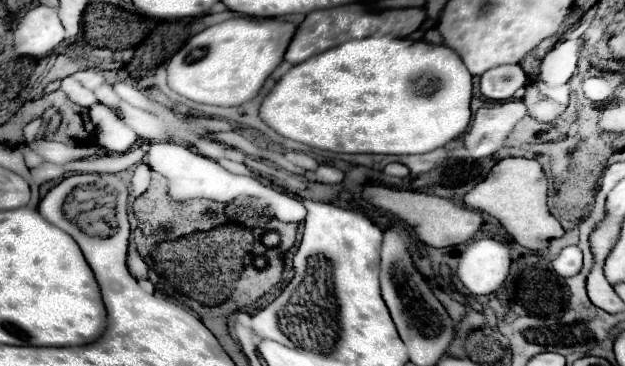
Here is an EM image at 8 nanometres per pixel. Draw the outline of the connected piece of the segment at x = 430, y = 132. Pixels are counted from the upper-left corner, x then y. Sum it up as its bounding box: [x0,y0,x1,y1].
[260,35,472,155]

